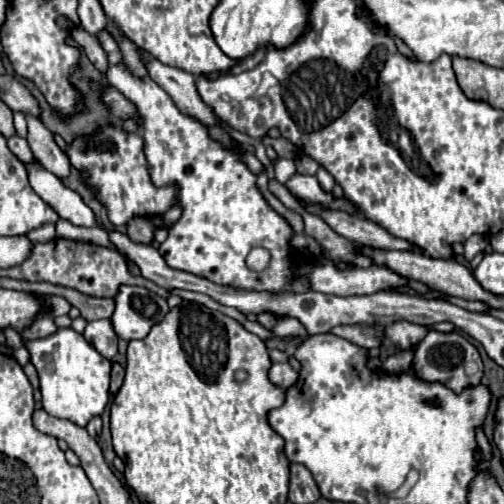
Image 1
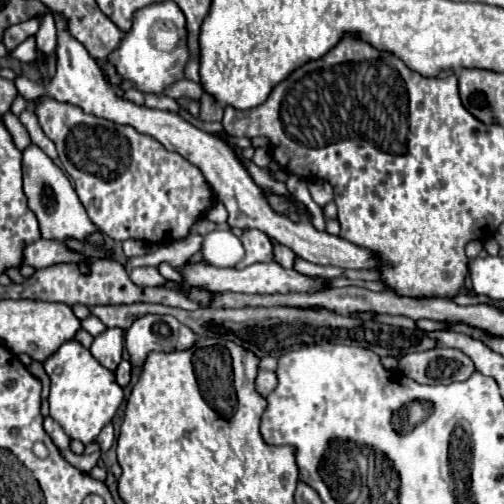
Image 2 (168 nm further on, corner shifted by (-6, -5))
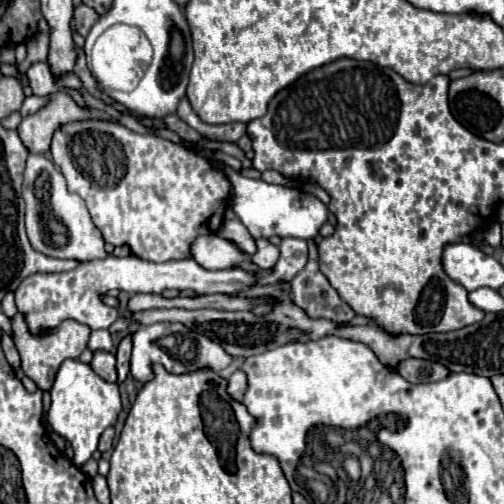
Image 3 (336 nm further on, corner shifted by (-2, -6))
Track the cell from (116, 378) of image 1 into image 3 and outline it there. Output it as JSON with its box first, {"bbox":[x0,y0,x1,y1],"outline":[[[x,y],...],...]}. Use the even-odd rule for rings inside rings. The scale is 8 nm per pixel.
{"bbox":[117,337,131,383],"outline":[[[125,337],[117,349],[117,383],[123,383],[129,375],[129,357],[131,357],[131,337]]]}

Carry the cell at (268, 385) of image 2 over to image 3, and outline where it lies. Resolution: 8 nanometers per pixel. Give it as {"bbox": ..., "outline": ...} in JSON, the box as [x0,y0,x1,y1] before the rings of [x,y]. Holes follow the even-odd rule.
{"bbox":[229,371,247,401],"outline":[[[235,371],[231,377],[229,377],[229,395],[237,401],[243,399],[243,395],[247,393],[247,375],[243,371]]]}

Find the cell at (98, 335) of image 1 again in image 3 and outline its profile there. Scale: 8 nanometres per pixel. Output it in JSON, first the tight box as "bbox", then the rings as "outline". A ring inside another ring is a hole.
{"bbox":[91,351,117,383],"outline":[[[95,351],[91,367],[93,367],[93,371],[99,377],[103,377],[105,381],[115,383],[117,371],[115,371],[115,355],[113,353],[109,353],[109,351]]]}

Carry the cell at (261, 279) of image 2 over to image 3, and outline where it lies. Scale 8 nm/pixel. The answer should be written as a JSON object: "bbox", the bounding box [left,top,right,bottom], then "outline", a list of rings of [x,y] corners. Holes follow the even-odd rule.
{"bbox":[15,255,259,333],"outline":[[[109,255],[105,259],[85,261],[77,269],[67,273],[35,273],[17,287],[15,303],[17,311],[25,313],[29,329],[33,333],[54,331],[63,319],[75,319],[91,329],[107,329],[119,315],[113,307],[107,307],[101,301],[101,293],[107,289],[121,289],[127,293],[161,293],[163,289],[189,289],[195,293],[239,293],[249,291],[259,281],[251,271],[243,271],[241,267],[231,267],[223,271],[207,271],[199,267],[193,259],[181,261],[143,261],[137,257],[115,257]]]}

